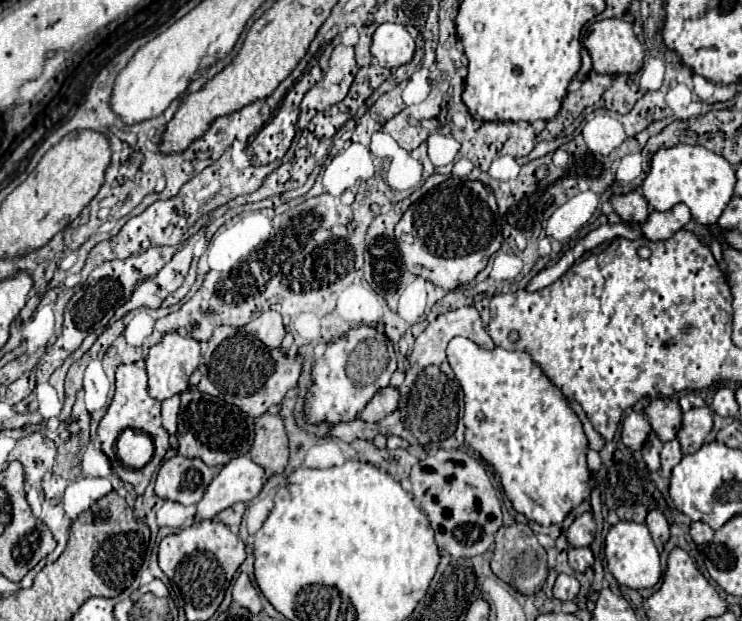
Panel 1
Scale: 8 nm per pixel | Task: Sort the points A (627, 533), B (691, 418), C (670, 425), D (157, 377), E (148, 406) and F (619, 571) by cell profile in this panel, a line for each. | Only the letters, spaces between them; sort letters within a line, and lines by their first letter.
A F
B
C
D
E

